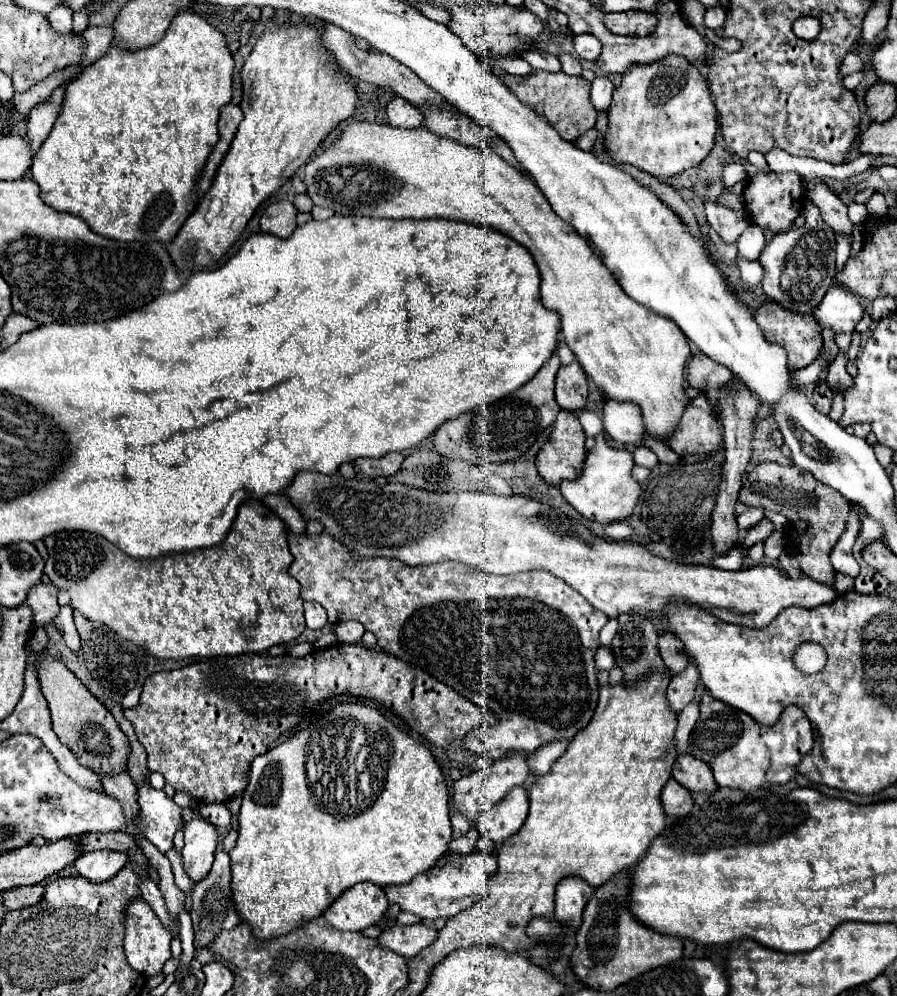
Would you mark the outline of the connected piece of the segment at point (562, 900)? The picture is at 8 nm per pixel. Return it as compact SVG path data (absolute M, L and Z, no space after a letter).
M566 877L564 881L560 881L560 885L556 887L556 921L560 921L568 929L578 929L582 923L582 911L592 891L594 889L578 877Z

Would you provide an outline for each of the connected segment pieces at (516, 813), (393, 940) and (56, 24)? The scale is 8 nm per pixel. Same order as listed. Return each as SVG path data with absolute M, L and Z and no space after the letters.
M514 787L502 801L478 817L476 827L482 837L494 843L502 843L524 825L526 815L528 791L524 787Z
M422 923L400 927L394 925L388 931L382 931L378 937L378 945L382 949L390 949L406 959L420 953L424 947L428 947L436 939L436 929L424 927Z
M56 7L50 15L48 15L48 21L52 25L52 29L60 35L72 35L72 11L70 9L62 9L62 7Z

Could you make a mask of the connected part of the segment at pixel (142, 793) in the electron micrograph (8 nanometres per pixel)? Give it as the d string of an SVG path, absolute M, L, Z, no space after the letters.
M148 781L138 787L138 813L132 825L162 853L172 847L176 829L182 825L182 809L164 791L154 789Z

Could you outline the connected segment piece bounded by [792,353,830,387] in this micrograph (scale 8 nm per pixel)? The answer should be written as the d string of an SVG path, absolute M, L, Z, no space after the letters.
M828 353L818 355L814 363L810 363L808 367L804 367L804 369L800 369L800 371L794 371L794 373L792 373L792 385L796 385L796 387L806 387L806 385L816 383L816 381L820 379L822 371L828 367L828 363L830 363Z

